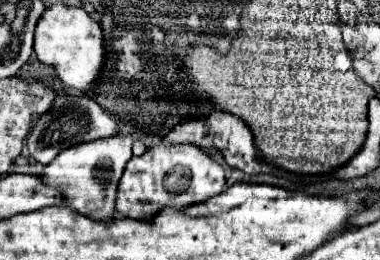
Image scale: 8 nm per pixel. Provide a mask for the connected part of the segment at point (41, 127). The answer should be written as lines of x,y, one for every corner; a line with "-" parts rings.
60,95
54,99
52,107
36,121
34,129
28,135
26,147
30,157
34,157
38,163
46,165
58,155
58,151
78,145
78,143
88,143
94,139
108,139
118,135
118,125
116,119
106,113
94,99
86,95

